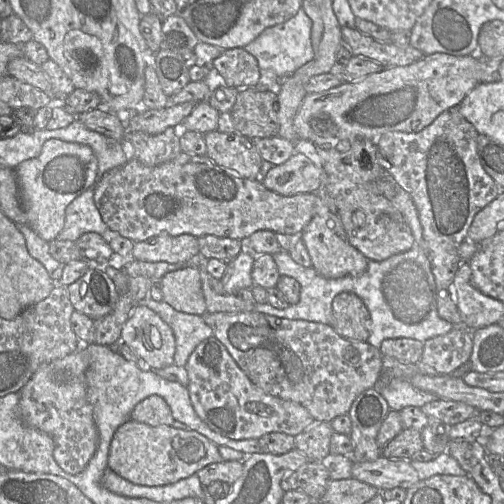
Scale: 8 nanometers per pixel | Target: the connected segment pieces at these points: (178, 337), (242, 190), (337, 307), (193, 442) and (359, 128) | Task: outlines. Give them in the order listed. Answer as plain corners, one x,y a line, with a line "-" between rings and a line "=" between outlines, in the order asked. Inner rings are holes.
150,297
143,299
140,304
156,312
173,330
176,343
174,364
177,366
186,366
197,345
214,336
214,331
200,315
177,311
166,302
=
183,151
174,159
156,166
147,166
132,158
126,164
109,170
94,186
94,202
109,229
133,242
144,241
160,233
171,236
191,234
197,238
214,235
239,240
258,230
300,235
316,214
328,211
336,214
337,210
334,201
323,191
283,196
267,189
258,179
242,178
219,166
207,155
189,155
=
341,292
332,301
332,327
341,337
367,342
370,313
362,299
352,292
=
128,420
118,427
110,443
108,468
122,478
138,485
164,486
188,478
205,466
224,461
218,445
194,430
176,429
172,425
150,426
134,420
=
435,53
407,66
384,68
360,80
307,94
293,121
297,139
330,149
340,140
351,143
357,139
371,139
375,142
387,132
418,133
445,110
459,106
477,86
480,56
477,53
466,56
-
318,113
328,115
335,128
331,126
325,132
316,133
310,121

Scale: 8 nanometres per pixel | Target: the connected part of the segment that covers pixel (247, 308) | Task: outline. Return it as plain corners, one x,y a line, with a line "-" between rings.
200,267
199,269
206,312
240,313
255,311
252,304
246,303
234,294
227,293
221,280
211,276
205,268

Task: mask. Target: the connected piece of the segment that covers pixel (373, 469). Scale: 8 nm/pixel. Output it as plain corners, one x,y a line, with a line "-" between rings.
380,456
374,461
354,462
352,477
376,487
380,493
393,488
407,490
420,481
409,460

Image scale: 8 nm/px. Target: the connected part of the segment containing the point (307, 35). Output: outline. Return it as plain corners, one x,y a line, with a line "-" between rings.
301,7
296,15
286,22
266,28
257,38
244,46
244,49
255,57
261,71
285,78
313,59
311,29
312,21

